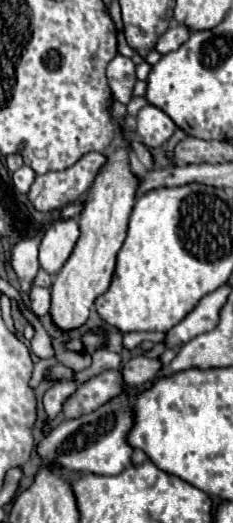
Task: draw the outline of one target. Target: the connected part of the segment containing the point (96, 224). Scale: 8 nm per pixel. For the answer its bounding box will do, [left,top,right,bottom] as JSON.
[51,147,137,331]

